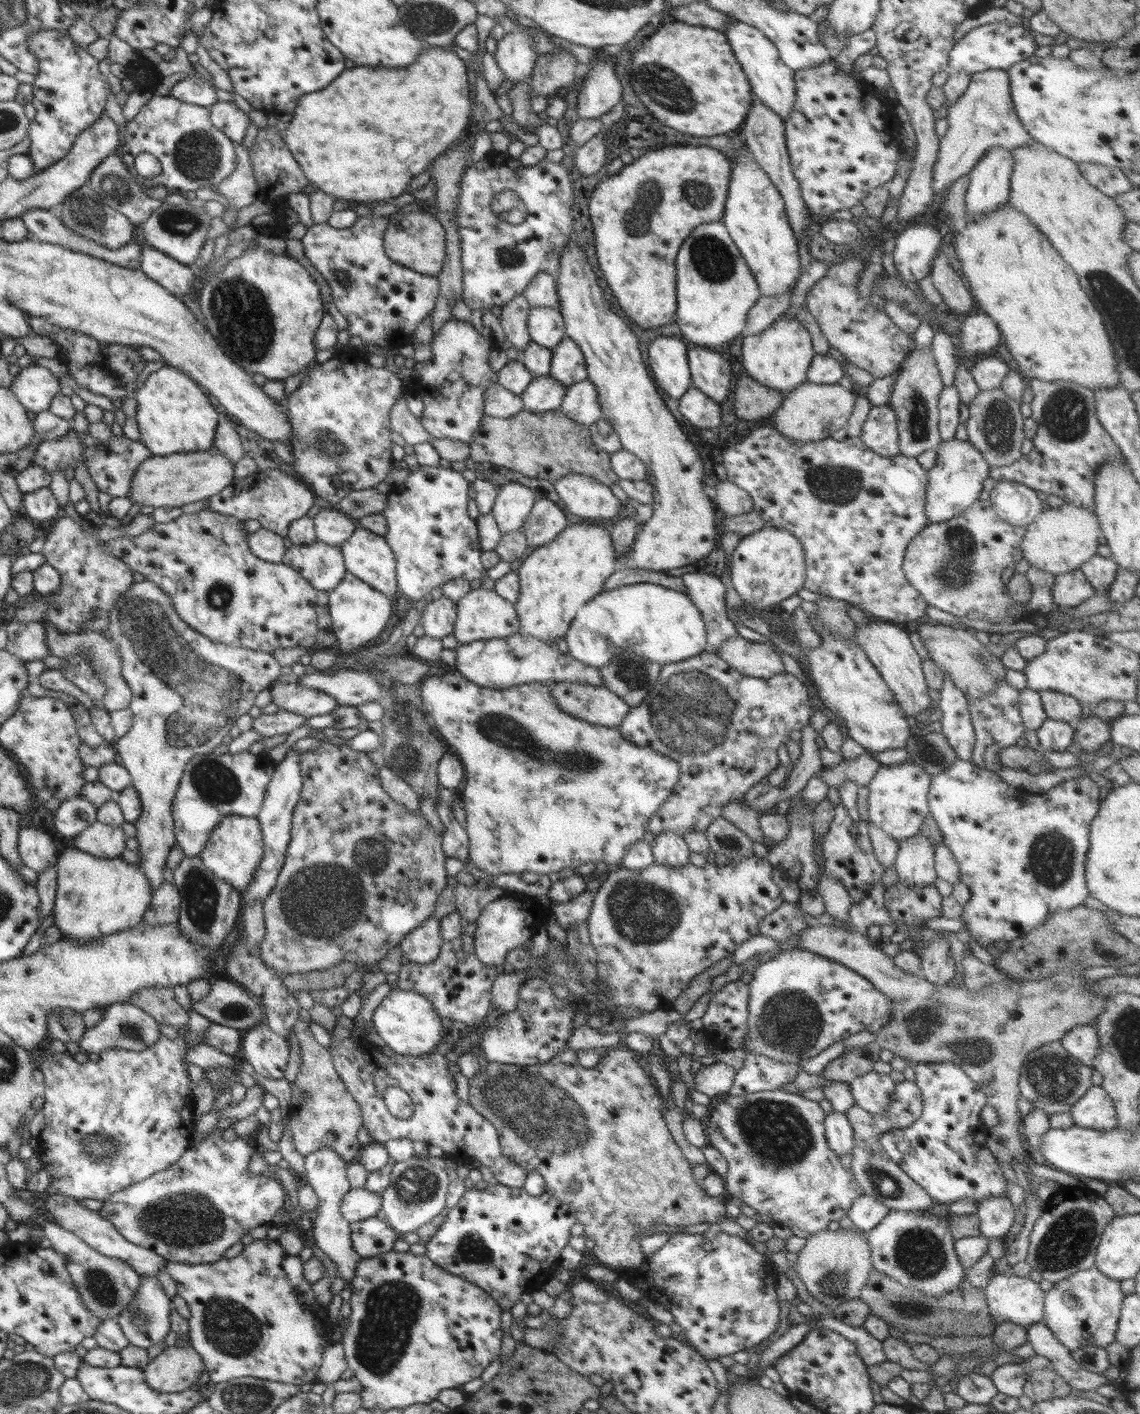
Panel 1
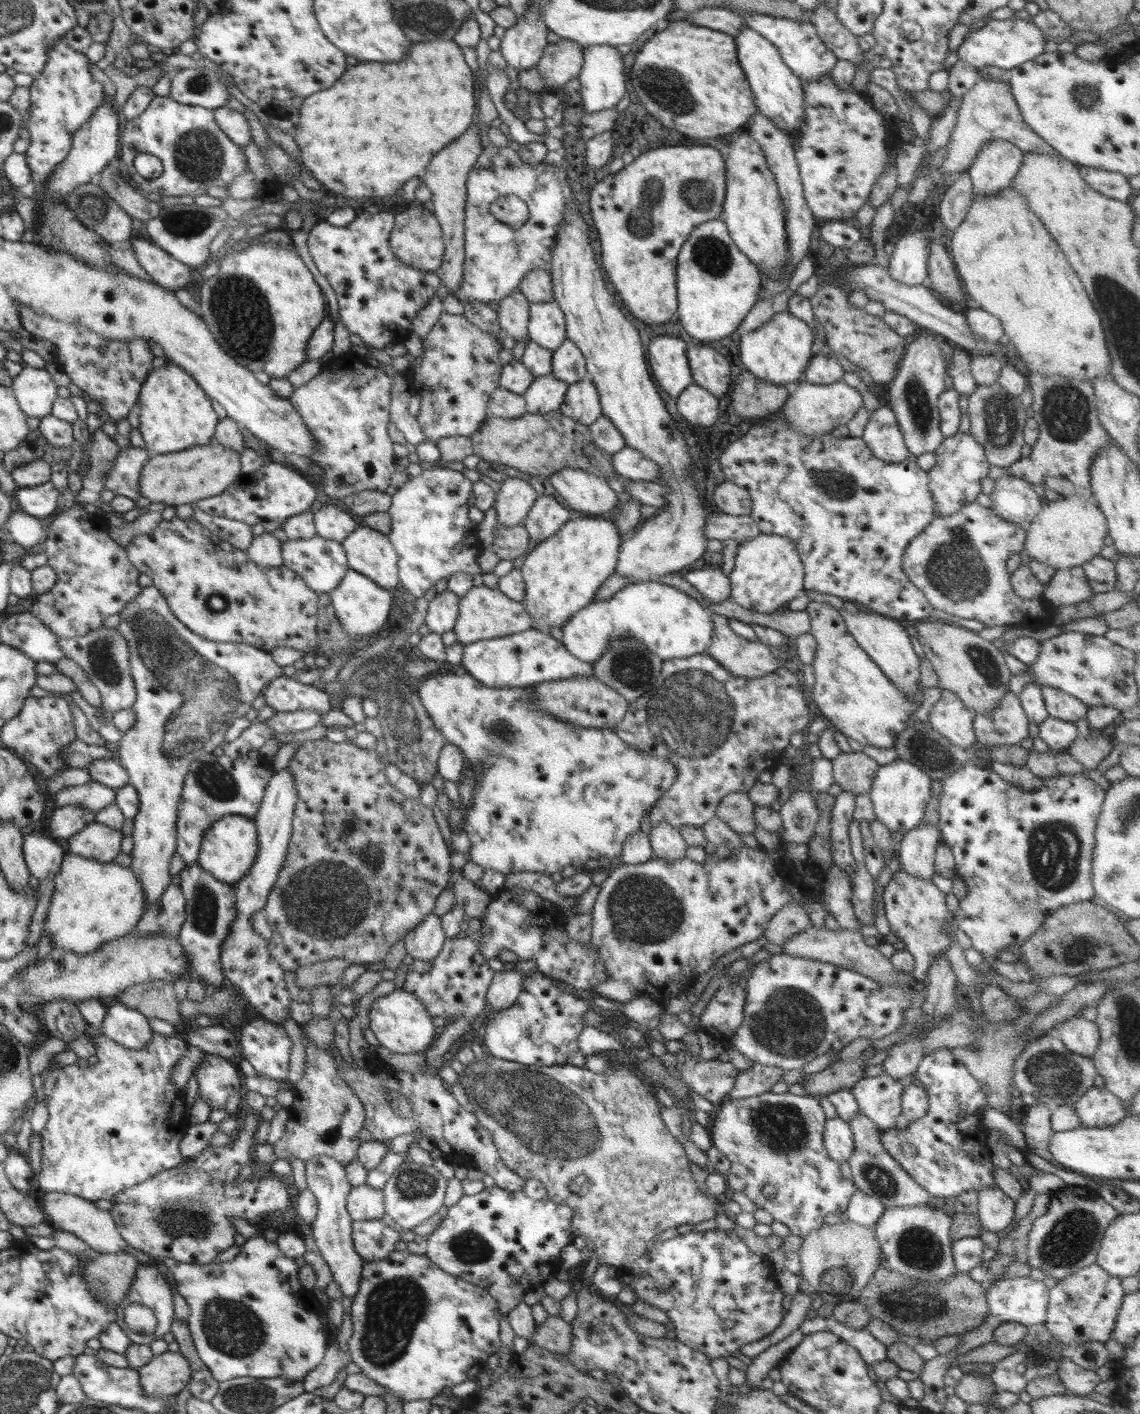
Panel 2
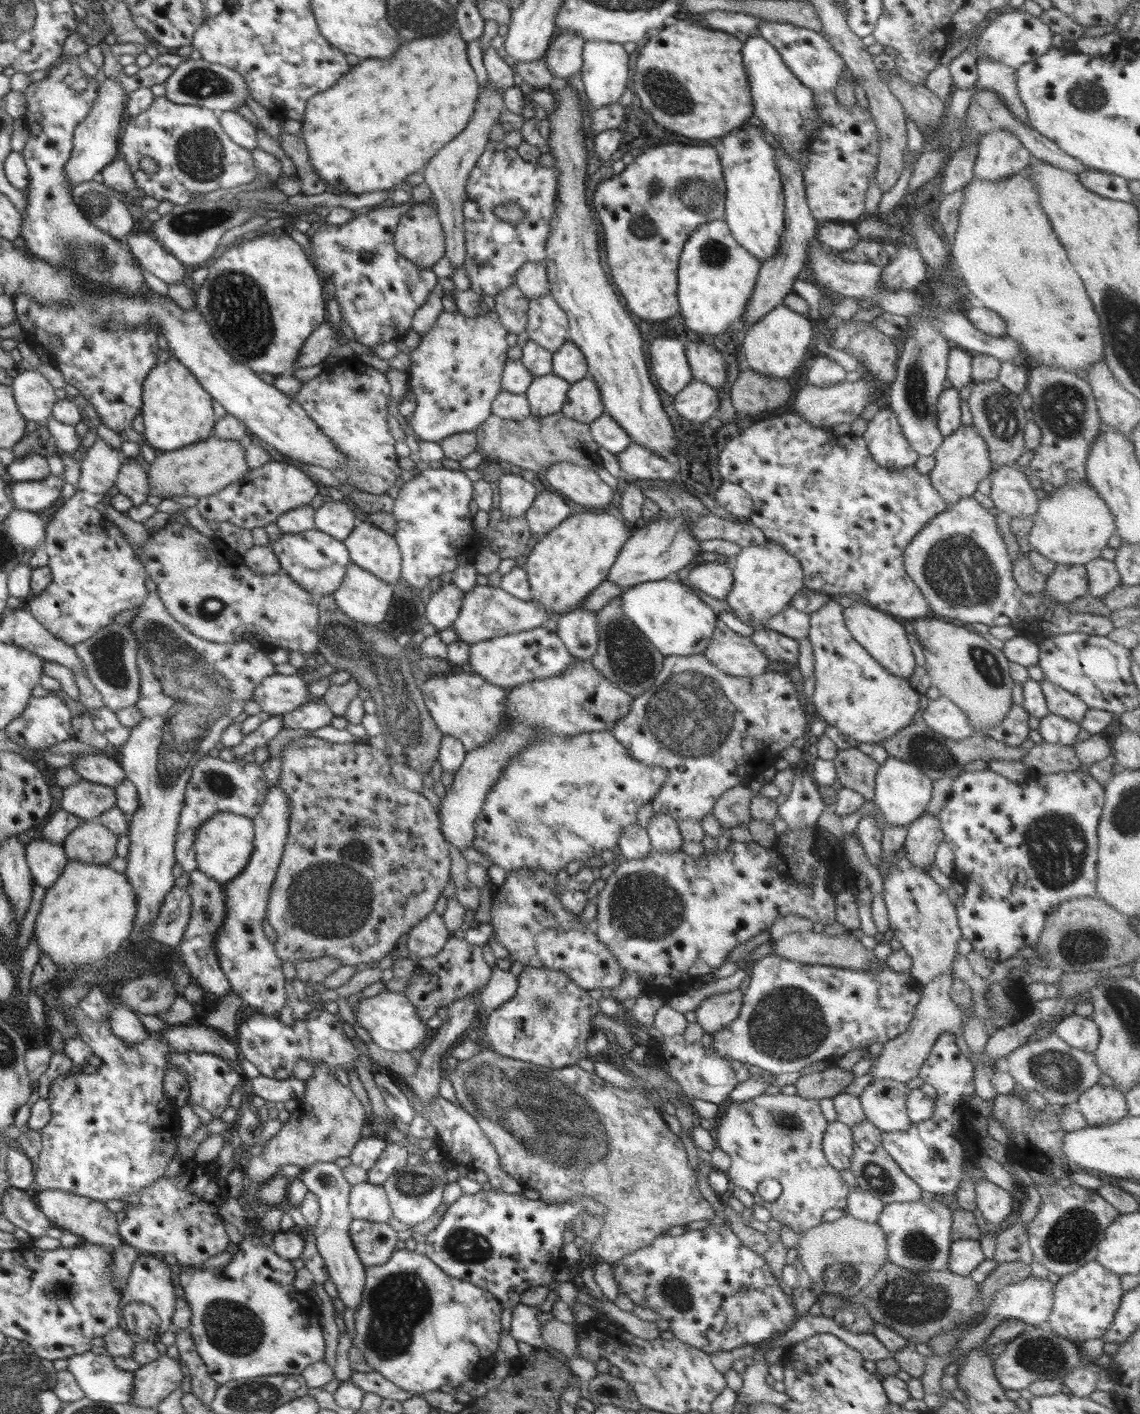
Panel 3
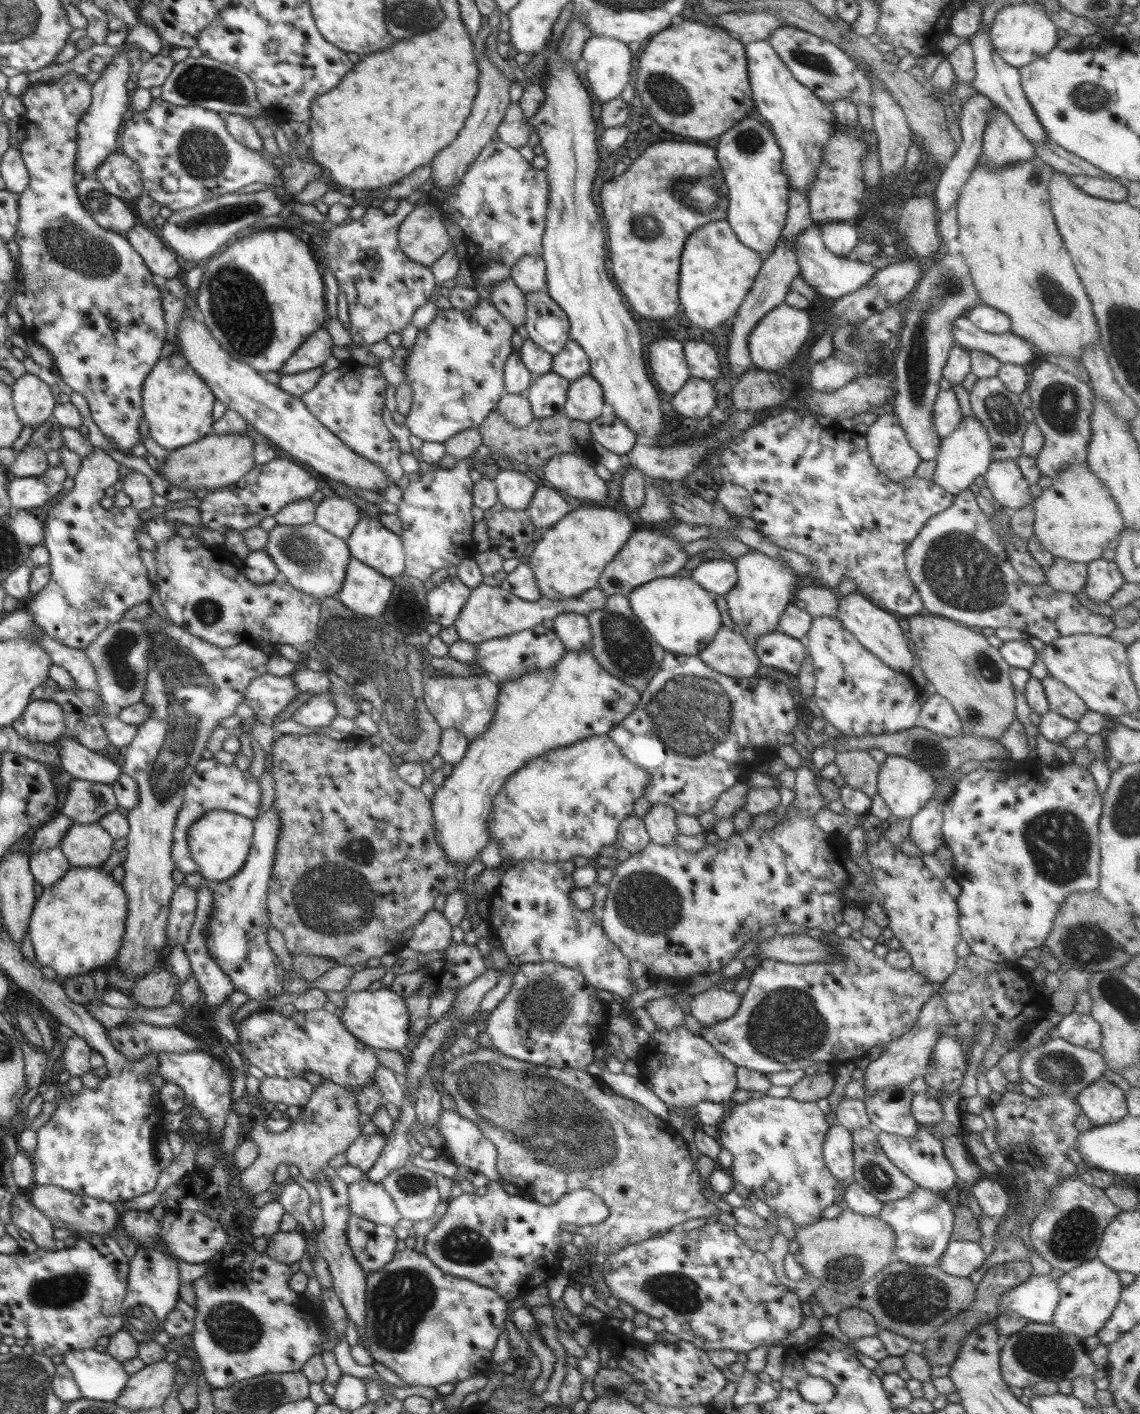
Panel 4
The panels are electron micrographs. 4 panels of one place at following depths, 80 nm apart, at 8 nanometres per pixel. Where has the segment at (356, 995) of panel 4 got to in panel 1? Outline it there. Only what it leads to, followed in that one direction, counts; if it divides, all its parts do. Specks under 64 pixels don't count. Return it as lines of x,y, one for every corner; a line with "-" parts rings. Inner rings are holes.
398,988
391,990
373,1010
370,1025
386,1042
386,1049
401,1055
420,1056
430,1053
447,1034
432,1002
417,992

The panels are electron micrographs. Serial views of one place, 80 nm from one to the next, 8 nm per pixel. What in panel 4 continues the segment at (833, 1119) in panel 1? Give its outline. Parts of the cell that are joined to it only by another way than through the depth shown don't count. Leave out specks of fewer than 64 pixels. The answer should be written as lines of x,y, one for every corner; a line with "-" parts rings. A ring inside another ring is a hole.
840,1123
829,1127
823,1144
824,1163
828,1171
843,1181
854,1173
853,1136

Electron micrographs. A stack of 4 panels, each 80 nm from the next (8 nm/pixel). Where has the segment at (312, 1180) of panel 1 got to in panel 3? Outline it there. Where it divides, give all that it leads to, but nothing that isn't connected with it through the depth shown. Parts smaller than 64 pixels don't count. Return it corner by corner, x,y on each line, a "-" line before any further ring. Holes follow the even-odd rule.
318,1162
308,1171
300,1173
301,1181
319,1200
320,1216
313,1227
316,1246
325,1262
330,1280
335,1284
337,1297
345,1304
345,1308
357,1310
362,1300
365,1287
365,1270
367,1269
352,1242
350,1229
353,1216
349,1209
349,1192
351,1184
344,1177
342,1169
333,1162

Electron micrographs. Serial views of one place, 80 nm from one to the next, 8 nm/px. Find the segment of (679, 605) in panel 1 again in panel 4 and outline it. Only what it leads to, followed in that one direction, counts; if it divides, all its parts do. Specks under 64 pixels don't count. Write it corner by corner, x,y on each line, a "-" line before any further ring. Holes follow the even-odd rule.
660,577
641,584
627,596
637,619
648,629
652,638
666,651
677,655
697,655
712,642
718,629
723,626
720,610
716,607
714,596
698,585
692,577
-
567,612
553,618
553,631
568,651
590,651
593,645
586,614

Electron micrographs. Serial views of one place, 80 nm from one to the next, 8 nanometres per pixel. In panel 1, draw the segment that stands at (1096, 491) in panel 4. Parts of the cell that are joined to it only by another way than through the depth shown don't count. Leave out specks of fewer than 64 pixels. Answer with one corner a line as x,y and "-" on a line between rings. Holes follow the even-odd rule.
1064,503
1060,508
1045,506
1043,511
1026,526
1020,550
1031,567
1054,576
1079,569
1097,554
1101,528
1096,513
1075,504

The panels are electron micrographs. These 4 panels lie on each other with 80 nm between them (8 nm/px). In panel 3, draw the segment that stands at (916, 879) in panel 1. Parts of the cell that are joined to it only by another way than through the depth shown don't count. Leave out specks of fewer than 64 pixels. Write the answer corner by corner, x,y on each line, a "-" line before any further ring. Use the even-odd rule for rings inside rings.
926,810
907,826
905,856
912,864
928,872
929,866
935,862
935,852
942,841
943,830
939,818

